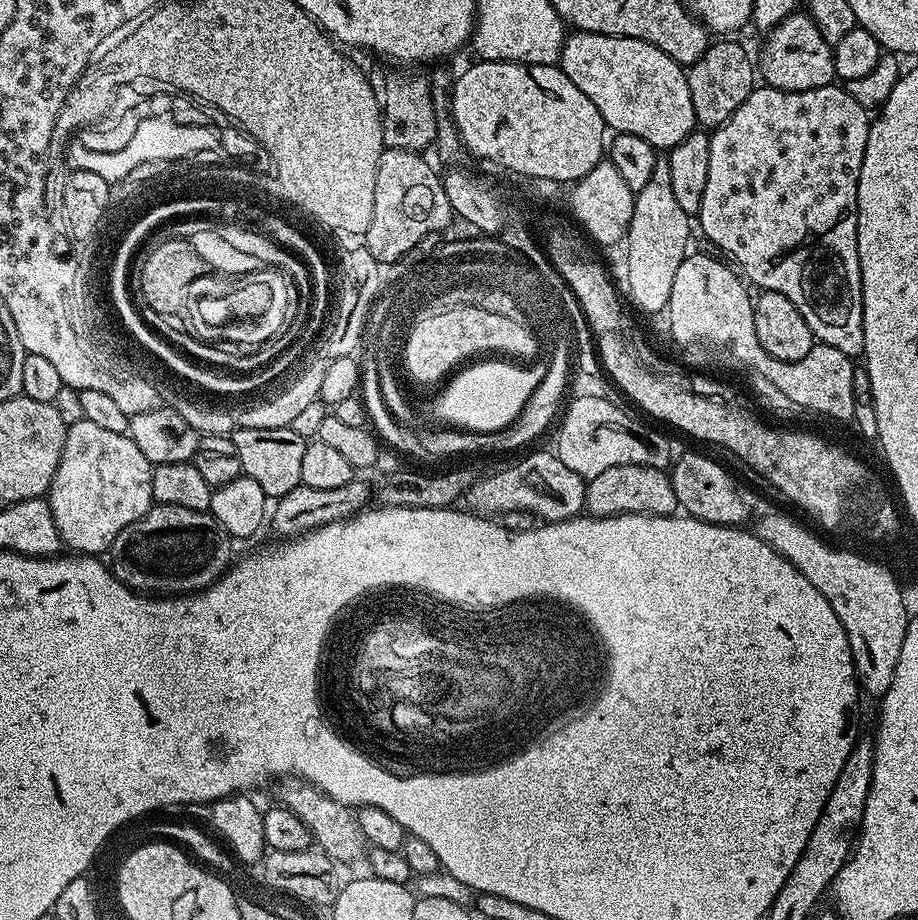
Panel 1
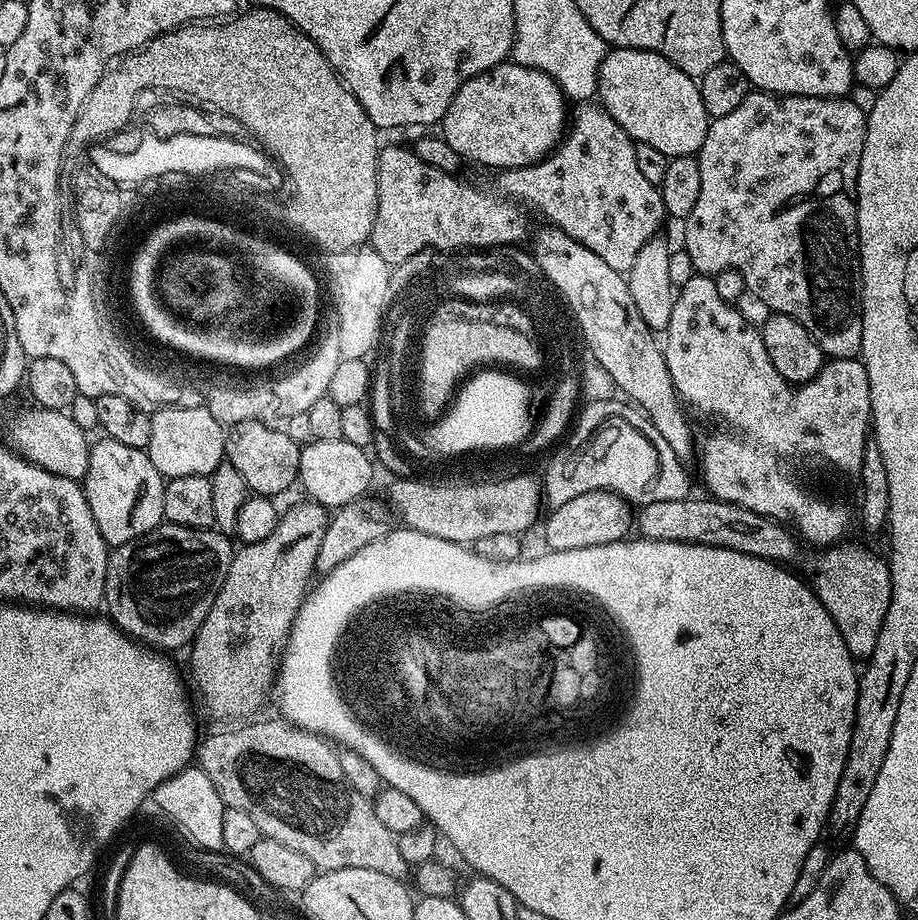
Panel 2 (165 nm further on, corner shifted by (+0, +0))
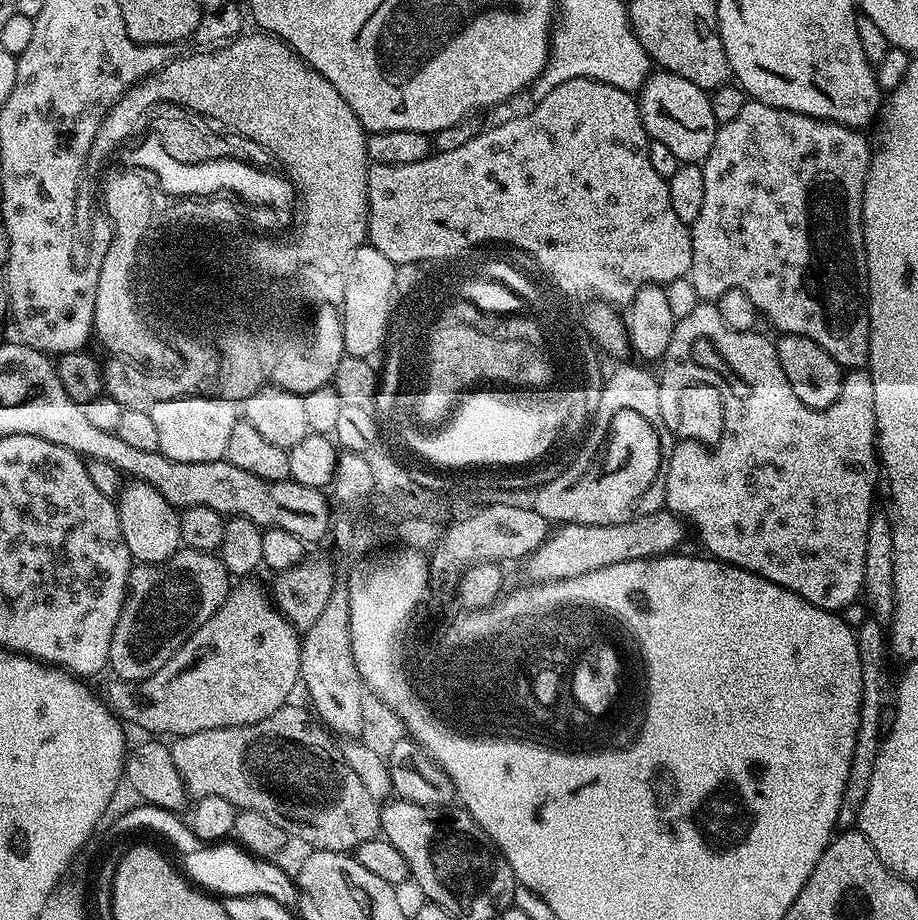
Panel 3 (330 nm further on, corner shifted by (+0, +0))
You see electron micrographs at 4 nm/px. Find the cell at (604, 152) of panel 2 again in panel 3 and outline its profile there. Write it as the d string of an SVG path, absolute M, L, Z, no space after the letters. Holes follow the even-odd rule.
M570 78L570 82L562 82L562 86L554 86L554 90L550 90L550 94L546 94L546 98L535 101L531 105L532 112L528 112L525 116L516 116L513 120L508 120L505 124L496 124L493 128L488 128L485 132L469 135L468 139L454 150L446 150L445 152L436 152L429 154L418 162L410 162L409 164L372 164L368 169L368 234L367 243L377 248L386 258L390 258L390 262L396 260L412 260L419 259L421 256L448 256L448 252L456 252L456 248L464 248L464 244L472 244L473 241L482 242L484 245L491 245L491 240L497 240L500 244L513 244L516 248L521 248L524 252L529 252L536 259L536 264L540 267L539 271L543 274L552 273L556 280L559 281L564 288L570 292L577 293L595 293L595 296L605 296L611 300L617 300L623 306L631 304L634 294L642 286L647 284L658 284L661 286L672 286L675 280L680 280L689 275L692 271L692 233L689 225L682 222L682 218L678 218L678 214L674 214L674 206L670 206L670 190L668 182L654 171L654 166L650 166L650 158L648 157L648 146L650 137L648 131L644 128L644 123L640 117L640 105L637 97L633 93L626 90L618 90L618 86L610 86L603 84L597 80L590 78Z

